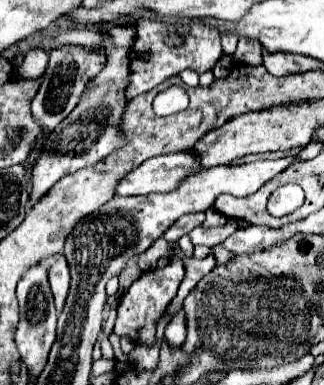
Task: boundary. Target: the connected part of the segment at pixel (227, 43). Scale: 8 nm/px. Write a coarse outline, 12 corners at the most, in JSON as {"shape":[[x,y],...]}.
{"shape":[[233,33],[221,35],[222,50],[232,56],[237,47],[238,37]]}

